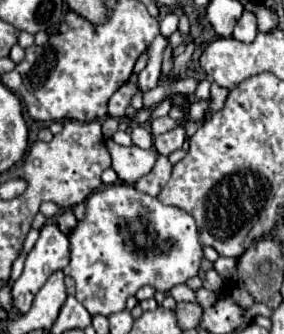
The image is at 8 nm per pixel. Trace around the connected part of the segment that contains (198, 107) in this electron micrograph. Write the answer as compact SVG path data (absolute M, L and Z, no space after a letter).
M195 101L195 103L188 108L188 120L200 121L203 119L205 113L207 113L207 101Z

